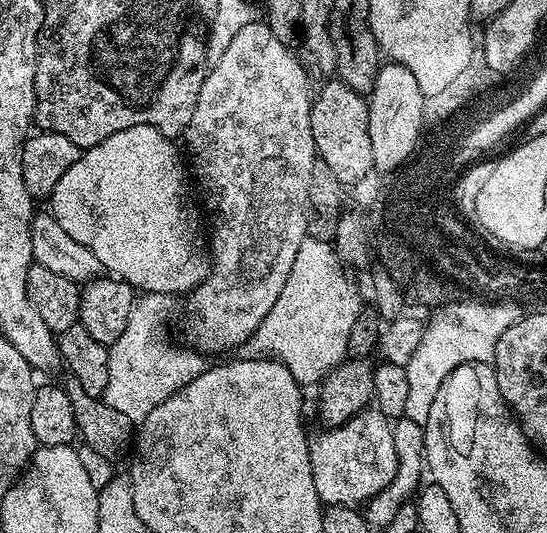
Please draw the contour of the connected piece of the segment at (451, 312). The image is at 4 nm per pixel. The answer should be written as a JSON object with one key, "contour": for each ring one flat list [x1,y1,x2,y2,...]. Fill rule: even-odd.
{"contour":[[479,298,461,299,452,299,430,313,431,321,426,321,420,345,413,352,411,361,405,365,409,378,409,398,405,416,406,419,421,426,426,424,429,418,429,410,439,389,437,382,444,384,447,375,462,364,474,360,494,361,495,347,501,334,518,322,521,315,520,305,515,302,484,302]]}

